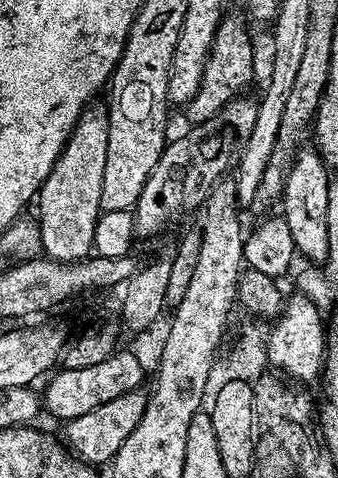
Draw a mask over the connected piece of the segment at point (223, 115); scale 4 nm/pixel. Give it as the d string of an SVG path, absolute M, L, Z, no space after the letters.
M238 96L219 108L215 116L211 116L205 122L198 122L190 125L189 131L182 138L177 138L166 145L165 151L159 156L159 164L151 172L147 184L143 184L143 190L139 192L139 198L136 206L133 207L133 233L138 239L153 238L176 214L181 214L184 210L196 211L204 203L205 198L209 195L209 190L216 182L222 181L222 178L228 168L230 168L241 157L242 150L251 136L252 129L255 125L255 118L258 106L258 99L245 98Z

